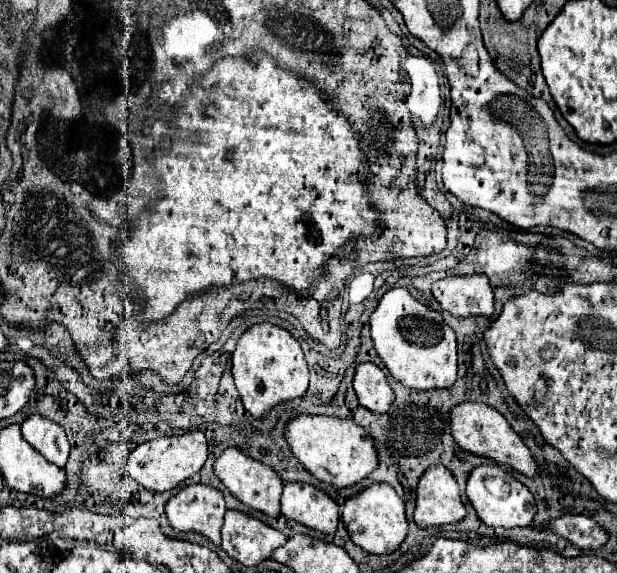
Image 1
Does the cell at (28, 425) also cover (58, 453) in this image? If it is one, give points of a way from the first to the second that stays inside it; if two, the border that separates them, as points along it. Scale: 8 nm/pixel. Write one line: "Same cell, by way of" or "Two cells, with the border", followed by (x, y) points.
Same cell, by way of (50, 449)

